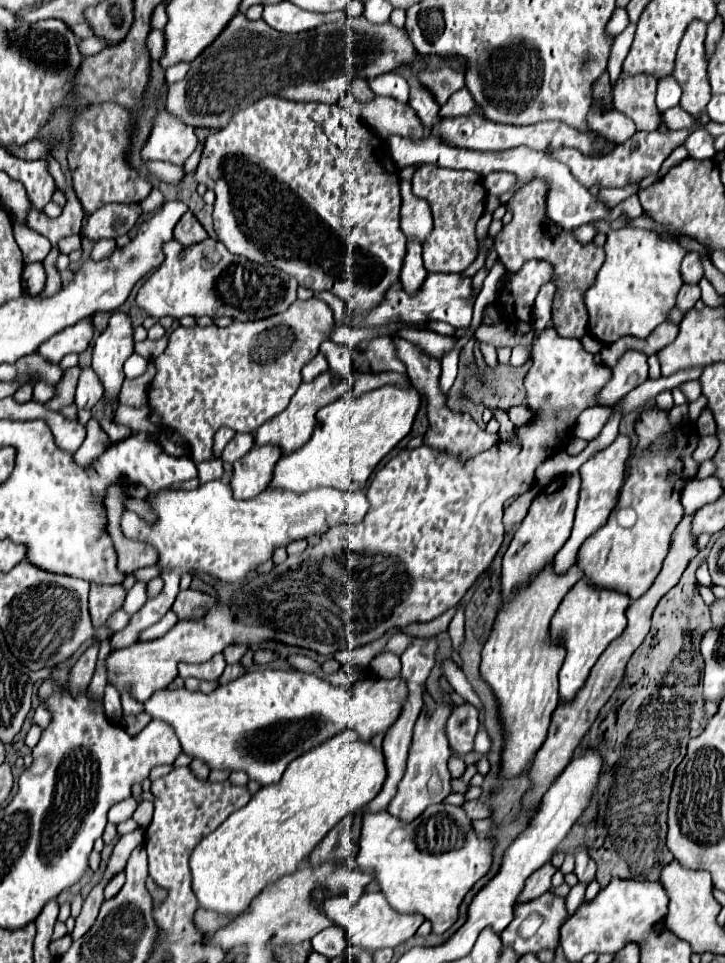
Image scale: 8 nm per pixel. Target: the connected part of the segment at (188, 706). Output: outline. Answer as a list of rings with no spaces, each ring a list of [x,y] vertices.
[[[265,669],[245,673],[227,685],[219,685],[207,695],[191,693],[187,689],[159,689],[145,701],[145,713],[149,713],[153,719],[167,721],[167,725],[175,729],[183,751],[193,759],[205,761],[209,769],[245,771],[249,779],[259,781],[261,785],[271,785],[281,779],[285,767],[293,759],[301,757],[313,747],[319,747],[323,741],[339,735],[347,727],[355,729],[361,741],[371,741],[371,737],[375,737],[377,733],[387,733],[399,719],[405,699],[407,683],[401,679],[401,675],[393,679],[379,679],[369,675],[359,679],[353,689],[345,689],[339,685],[331,685],[329,681],[311,673]]]

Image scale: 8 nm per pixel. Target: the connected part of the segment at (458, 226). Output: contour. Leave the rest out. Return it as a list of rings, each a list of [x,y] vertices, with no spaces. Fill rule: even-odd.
[[[421,165],[413,175],[413,193],[429,201],[433,211],[433,231],[423,243],[425,269],[431,273],[461,273],[477,257],[475,223],[483,213],[487,191],[483,177],[467,169],[439,169],[437,165]]]

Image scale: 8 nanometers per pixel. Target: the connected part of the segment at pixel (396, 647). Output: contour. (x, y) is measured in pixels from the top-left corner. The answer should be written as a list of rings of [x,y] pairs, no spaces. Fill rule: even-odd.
[[[397,633],[387,641],[387,647],[383,649],[383,651],[391,651],[391,653],[397,653],[397,655],[401,655],[403,651],[405,651],[405,647],[407,645],[411,645],[411,641],[415,641],[415,637],[411,637],[411,635],[405,635],[405,633],[401,633],[403,637],[397,637]]]

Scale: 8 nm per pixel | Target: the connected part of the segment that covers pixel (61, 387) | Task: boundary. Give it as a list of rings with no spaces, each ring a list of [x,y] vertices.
[[[79,365],[69,367],[69,369],[63,371],[63,381],[59,381],[59,385],[55,385],[55,395],[47,403],[43,403],[49,411],[59,413],[65,405],[73,405],[79,373],[81,373],[81,367]]]

